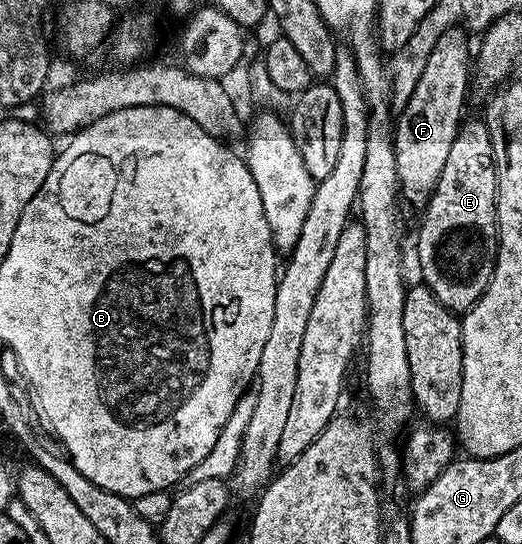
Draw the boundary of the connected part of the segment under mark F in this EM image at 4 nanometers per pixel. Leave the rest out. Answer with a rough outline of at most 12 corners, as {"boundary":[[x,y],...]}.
{"boundary":[[467,31],[444,32],[393,123],[400,198],[425,211],[464,121]]}

